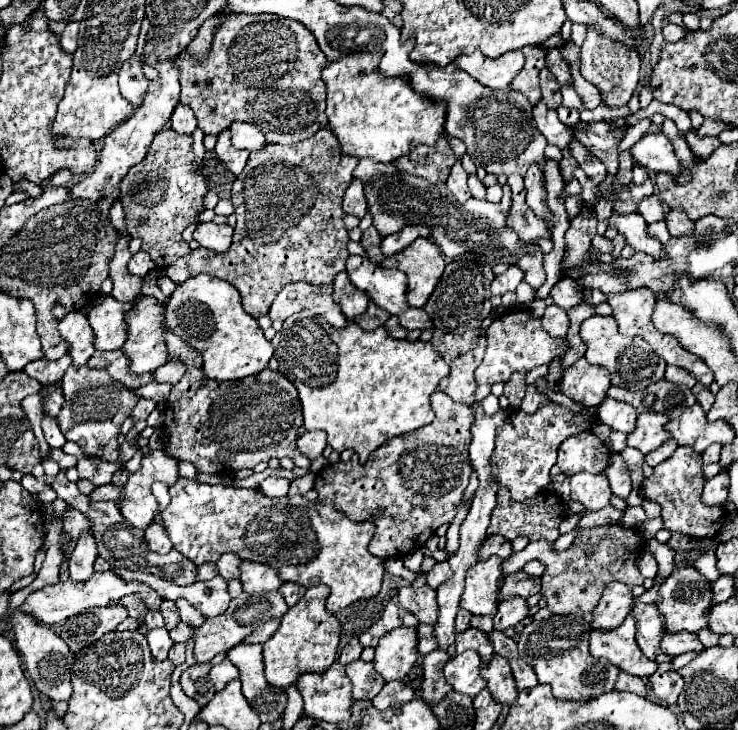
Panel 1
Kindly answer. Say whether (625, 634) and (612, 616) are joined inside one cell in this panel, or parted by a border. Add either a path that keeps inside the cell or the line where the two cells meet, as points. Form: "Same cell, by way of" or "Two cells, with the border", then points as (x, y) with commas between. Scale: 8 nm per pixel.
Two cells, with the border (591, 630), (614, 630), (615, 628), (621, 626), (621, 624), (623, 624), (623, 622), (625, 621), (625, 618), (627, 618), (628, 615), (630, 615)

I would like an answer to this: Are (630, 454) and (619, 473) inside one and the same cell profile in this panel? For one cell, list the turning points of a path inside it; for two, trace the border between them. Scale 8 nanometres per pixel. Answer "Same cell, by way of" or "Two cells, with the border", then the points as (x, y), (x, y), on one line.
Two cells, with the border (620, 453), (620, 455), (625, 459), (625, 462), (628, 464), (628, 467), (630, 468), (632, 488)

